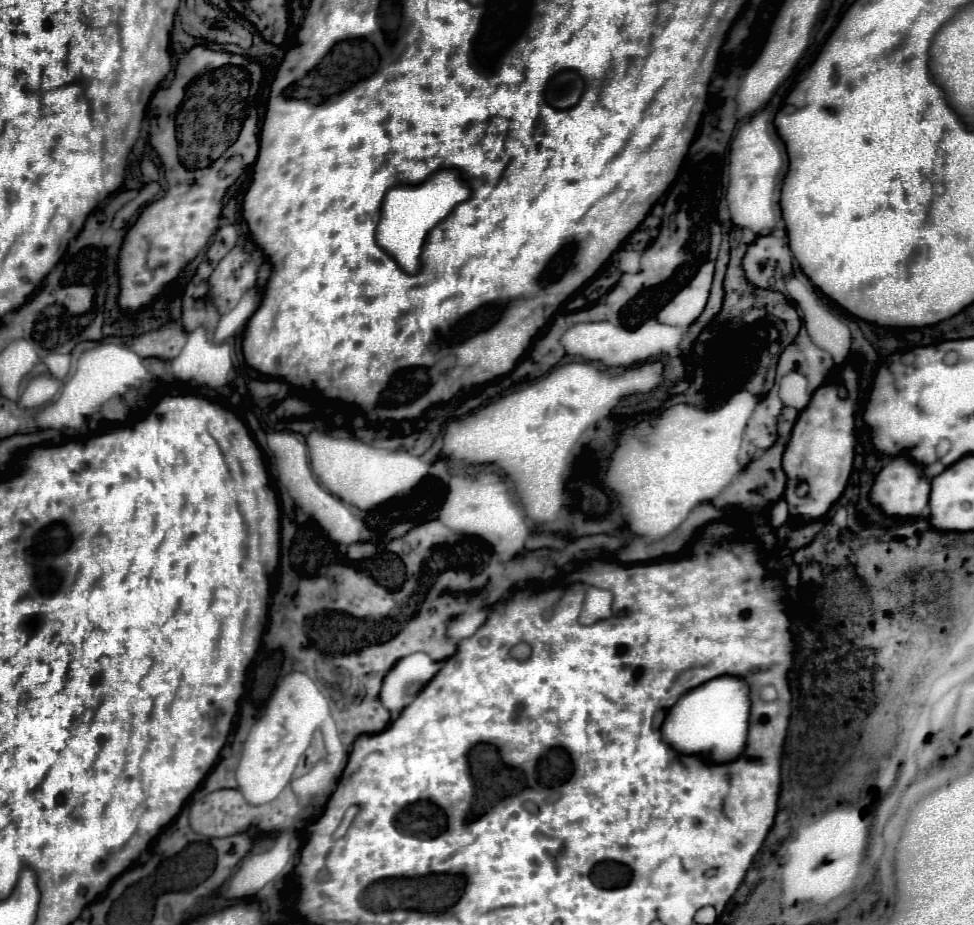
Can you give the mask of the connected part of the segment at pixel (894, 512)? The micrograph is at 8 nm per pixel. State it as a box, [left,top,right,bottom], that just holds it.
[869,456,931,518]

